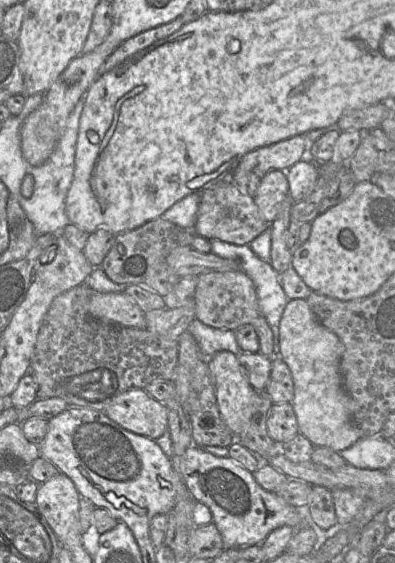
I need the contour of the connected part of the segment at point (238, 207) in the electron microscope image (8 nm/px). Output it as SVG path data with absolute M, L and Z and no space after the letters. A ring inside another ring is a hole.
M233 180L219 182L214 188L201 193L195 233L208 240L219 239L235 245L248 245L271 224L262 216L254 198L238 189Z

